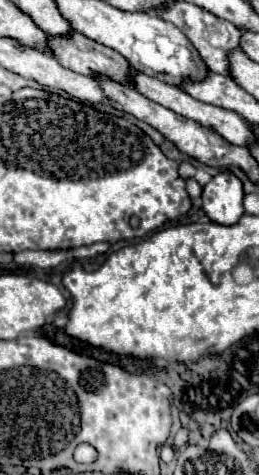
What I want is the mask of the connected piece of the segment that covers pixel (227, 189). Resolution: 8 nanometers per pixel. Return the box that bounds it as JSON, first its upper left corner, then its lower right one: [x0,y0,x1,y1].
[203,170,243,224]

